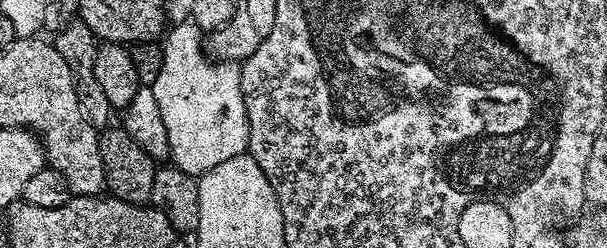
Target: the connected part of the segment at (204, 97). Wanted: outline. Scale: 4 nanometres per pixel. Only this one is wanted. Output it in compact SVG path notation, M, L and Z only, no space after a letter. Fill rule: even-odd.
M193 20L174 23L161 45L161 72L150 87L165 122L174 166L198 176L225 164L225 160L233 160L233 156L248 153L249 116L241 92L240 67L226 60L216 61L214 66L205 53L204 31Z

